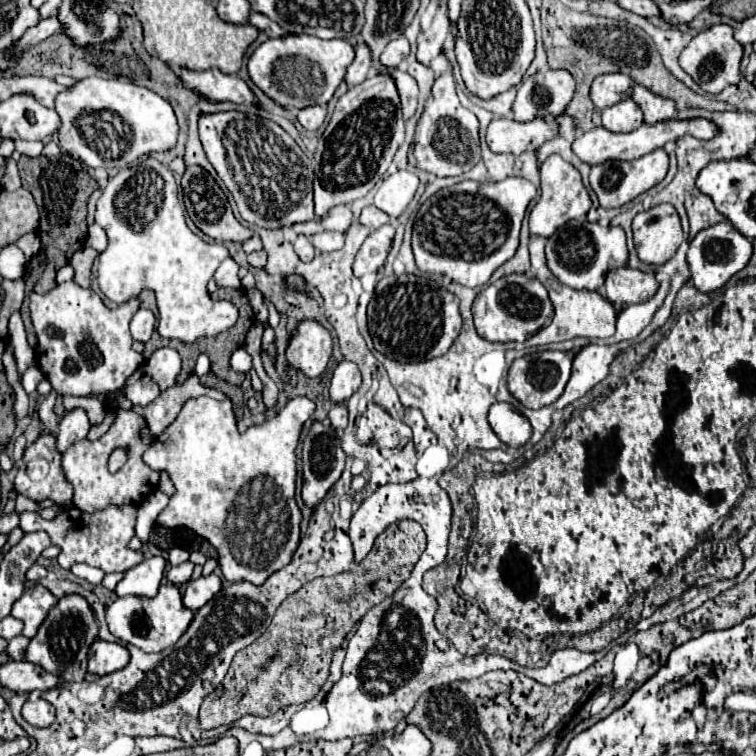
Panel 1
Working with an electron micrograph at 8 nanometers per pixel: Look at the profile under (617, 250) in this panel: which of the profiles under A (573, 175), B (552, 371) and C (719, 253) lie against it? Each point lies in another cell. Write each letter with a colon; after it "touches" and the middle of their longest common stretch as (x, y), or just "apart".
A: touches (564, 224)
B: apart
C: apart

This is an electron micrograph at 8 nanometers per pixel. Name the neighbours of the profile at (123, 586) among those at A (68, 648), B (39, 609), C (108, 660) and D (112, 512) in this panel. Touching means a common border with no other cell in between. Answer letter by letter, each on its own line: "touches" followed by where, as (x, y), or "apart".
A: apart
B: apart
C: apart
D: touches (134, 566)

